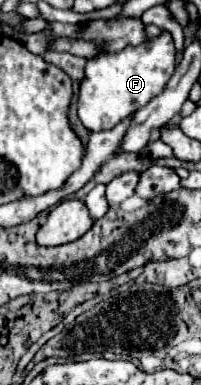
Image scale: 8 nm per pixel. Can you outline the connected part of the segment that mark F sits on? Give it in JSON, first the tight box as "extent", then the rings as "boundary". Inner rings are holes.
{"extent":[78,30,176,132],"boundary":[[[162,30],[160,36],[150,38],[138,46],[124,48],[120,52],[104,52],[86,60],[84,78],[78,88],[78,116],[90,132],[110,130],[138,108],[144,108],[154,96],[158,96],[176,68],[176,52],[170,32]]]}

